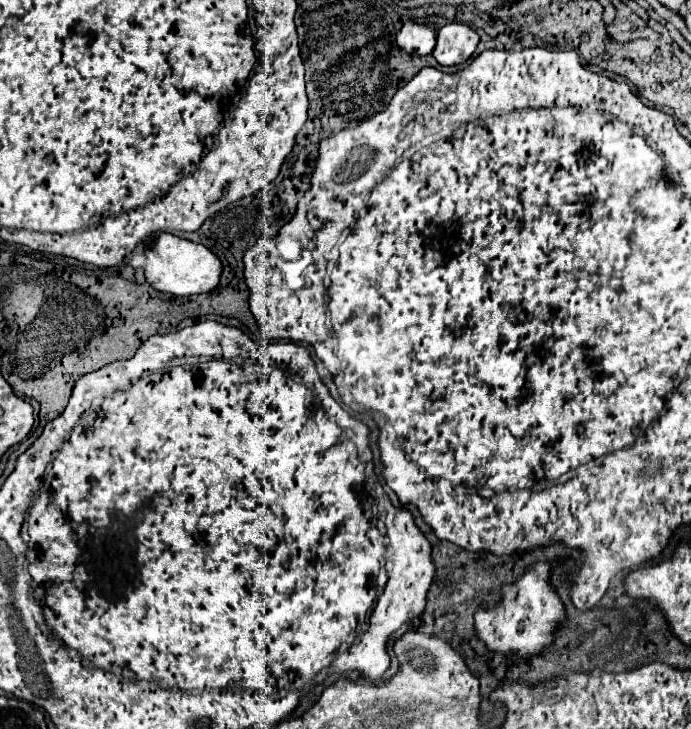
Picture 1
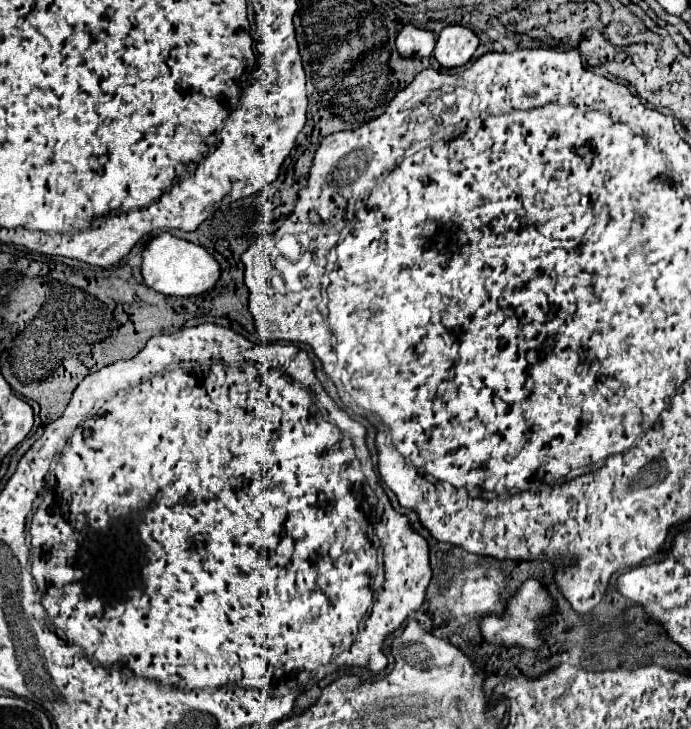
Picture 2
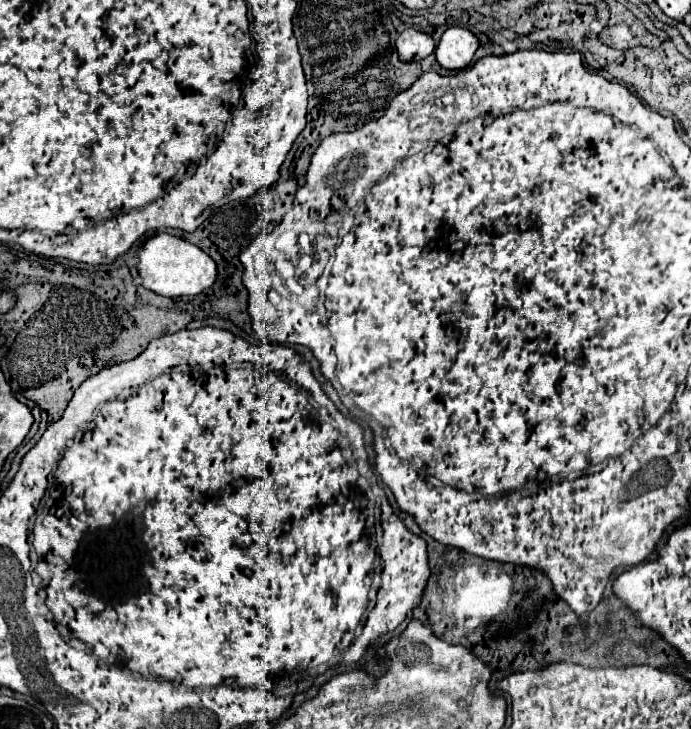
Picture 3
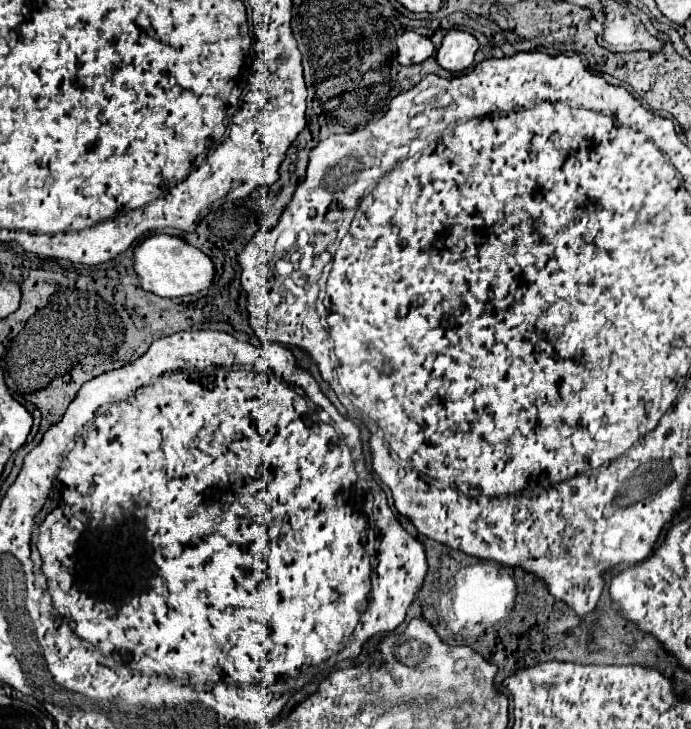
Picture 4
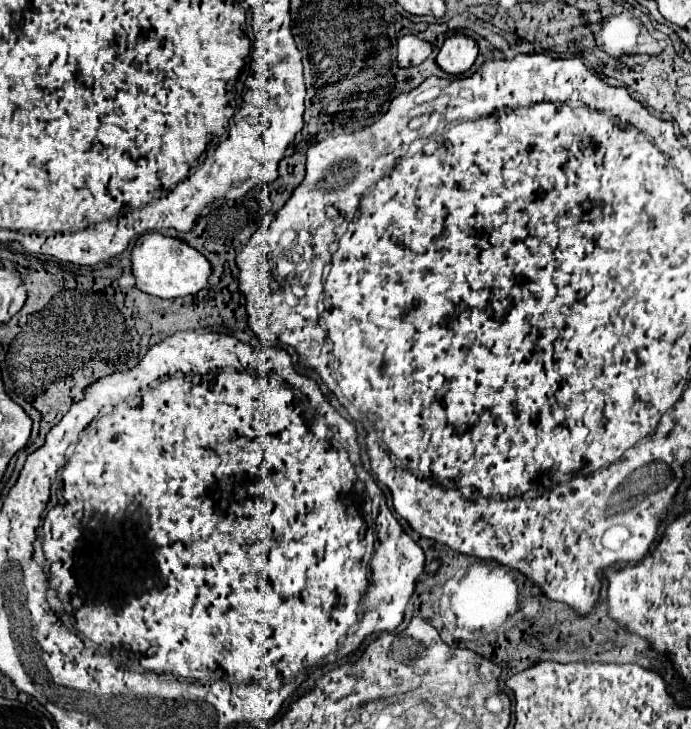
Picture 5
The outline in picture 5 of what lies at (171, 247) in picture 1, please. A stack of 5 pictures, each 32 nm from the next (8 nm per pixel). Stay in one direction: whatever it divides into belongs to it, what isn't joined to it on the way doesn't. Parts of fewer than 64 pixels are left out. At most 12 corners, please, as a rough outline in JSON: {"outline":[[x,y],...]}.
{"outline":[[152,232],[132,250],[134,286],[158,298],[206,288],[212,266]]}

